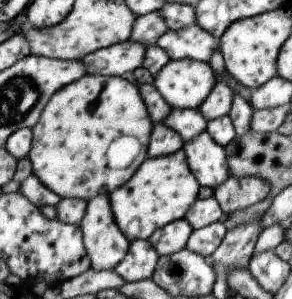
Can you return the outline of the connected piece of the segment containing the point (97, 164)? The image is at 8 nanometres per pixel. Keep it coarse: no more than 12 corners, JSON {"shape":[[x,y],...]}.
{"shape":[[85,73],[30,130],[60,198],[111,193],[152,121],[129,77]]}

